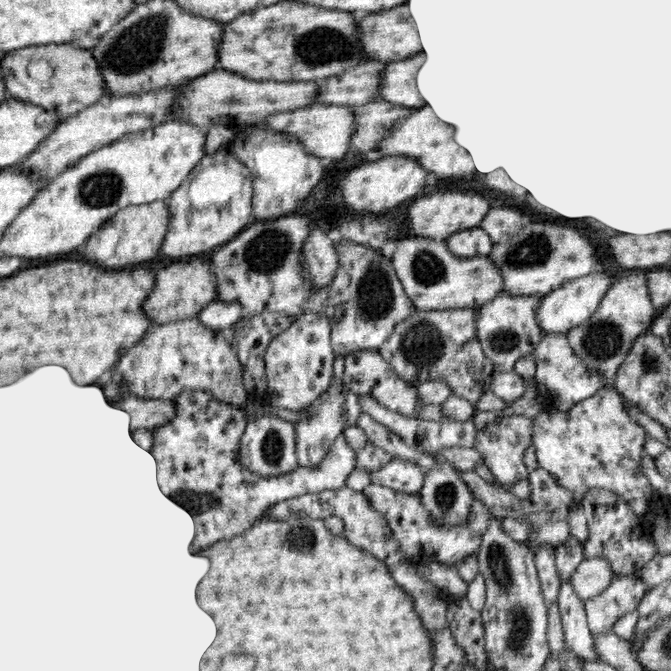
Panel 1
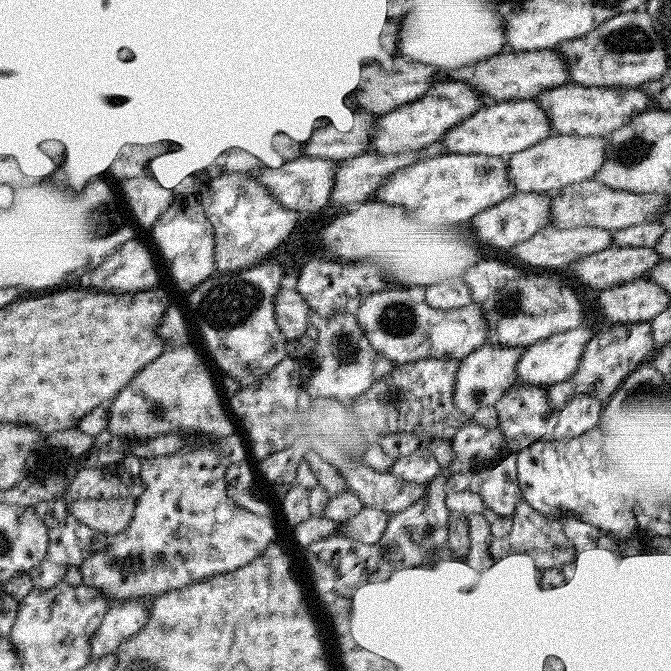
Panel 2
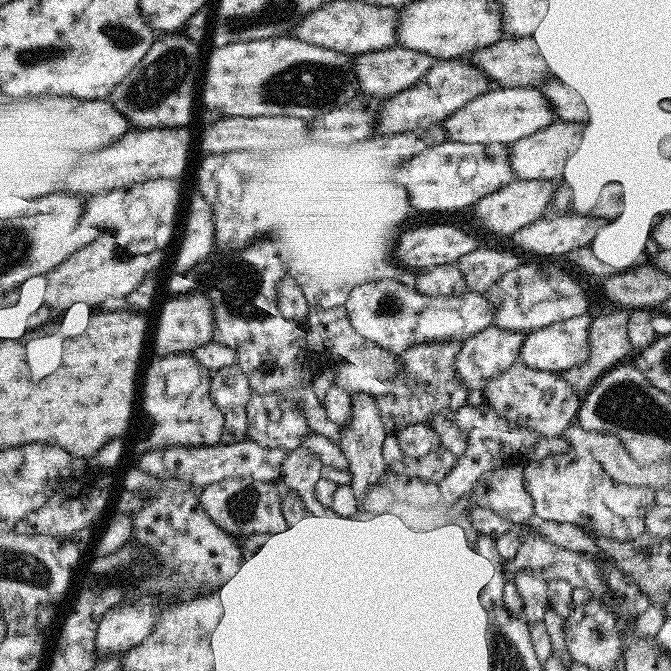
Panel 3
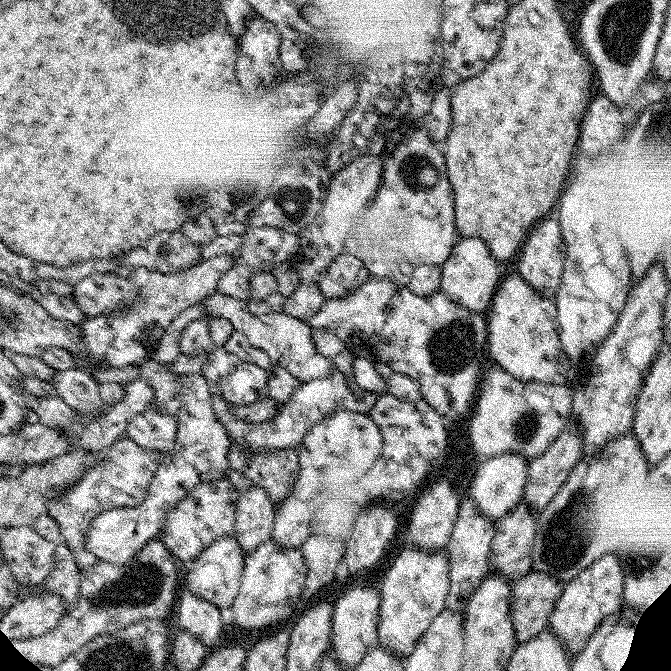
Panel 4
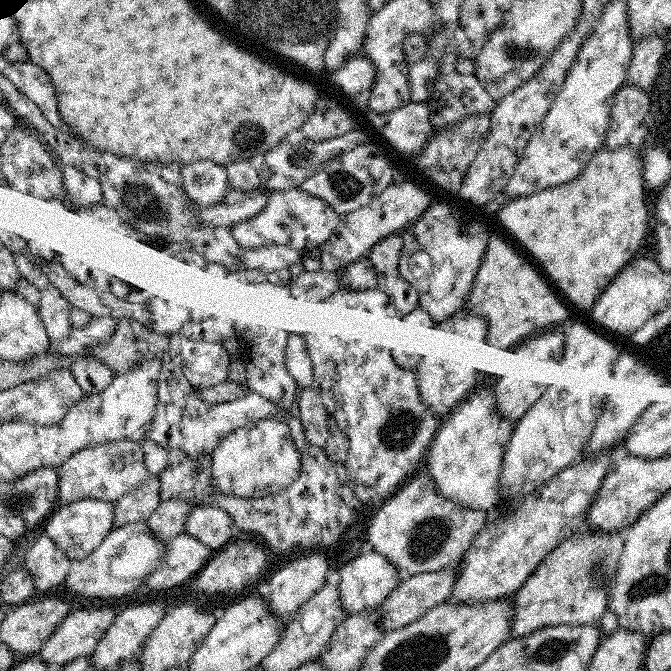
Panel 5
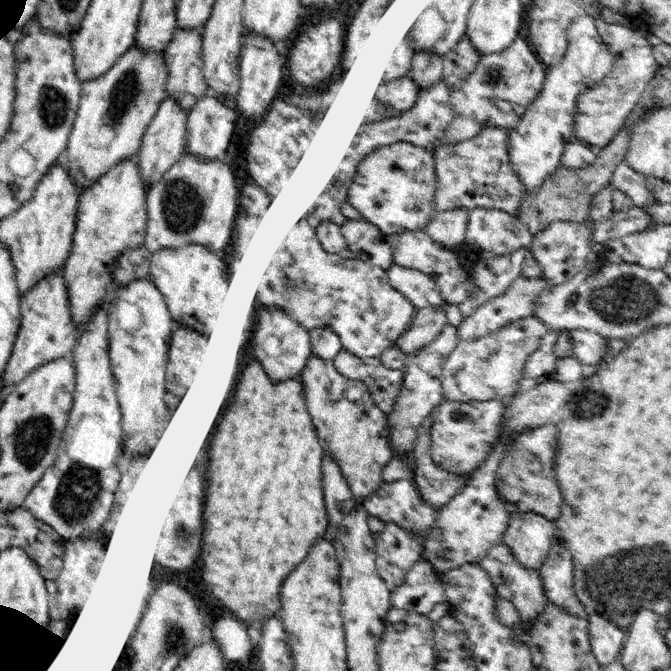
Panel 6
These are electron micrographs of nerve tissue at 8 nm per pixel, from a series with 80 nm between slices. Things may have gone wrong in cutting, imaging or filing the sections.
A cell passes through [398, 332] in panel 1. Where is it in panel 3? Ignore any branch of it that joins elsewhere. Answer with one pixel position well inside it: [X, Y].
[429, 380]

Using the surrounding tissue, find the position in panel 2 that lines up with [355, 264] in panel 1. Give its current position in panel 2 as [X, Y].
[321, 318]

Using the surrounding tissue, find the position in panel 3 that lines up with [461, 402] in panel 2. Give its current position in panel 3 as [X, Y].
[454, 389]

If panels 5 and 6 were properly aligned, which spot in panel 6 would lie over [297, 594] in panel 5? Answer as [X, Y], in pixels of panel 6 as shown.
[249, 85]

